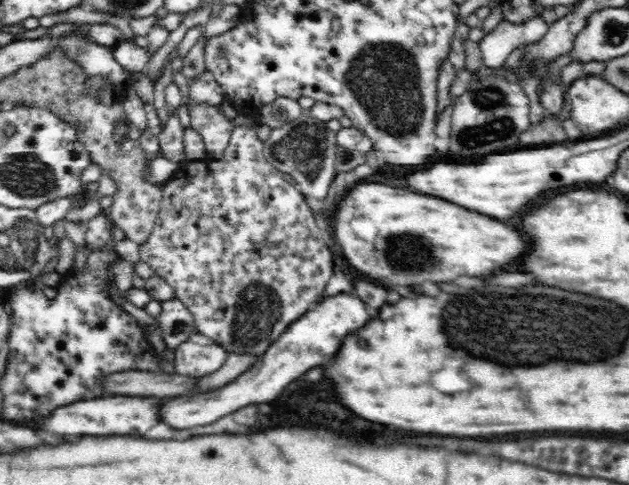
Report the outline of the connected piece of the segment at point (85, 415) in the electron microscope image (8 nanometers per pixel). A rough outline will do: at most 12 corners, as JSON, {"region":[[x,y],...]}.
{"region":[[101,397],[57,407],[59,435],[145,435],[159,401]]}

